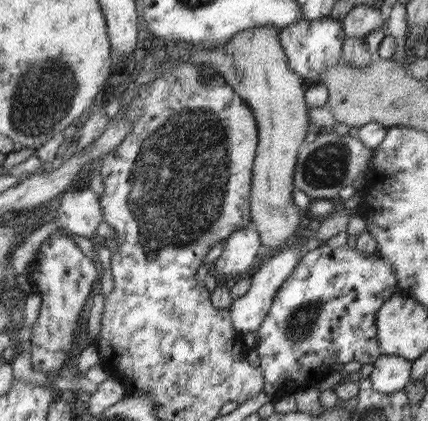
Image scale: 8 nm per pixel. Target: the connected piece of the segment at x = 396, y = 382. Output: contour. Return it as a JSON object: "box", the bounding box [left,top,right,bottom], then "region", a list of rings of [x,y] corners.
{"box":[369,356,411,394],"region":[[[380,356],[373,363],[374,369],[369,377],[374,390],[382,394],[403,390],[411,380],[411,364],[411,360],[401,356]]]}

